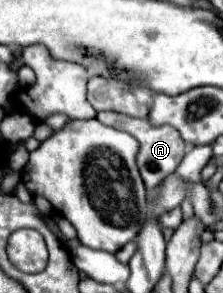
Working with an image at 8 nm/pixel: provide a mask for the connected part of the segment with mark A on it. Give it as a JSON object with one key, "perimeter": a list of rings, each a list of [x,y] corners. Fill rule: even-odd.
{"perimeter":[[[102,111],[96,115],[96,119],[100,119],[104,125],[110,125],[114,129],[122,129],[122,131],[130,133],[134,139],[138,139],[138,143],[140,143],[138,169],[140,169],[140,175],[142,175],[148,189],[154,189],[166,175],[174,173],[184,157],[184,141],[180,139],[180,133],[170,125],[152,127],[148,123],[148,119],[136,119],[136,117],[128,117],[128,115],[112,113],[112,111]]]}

